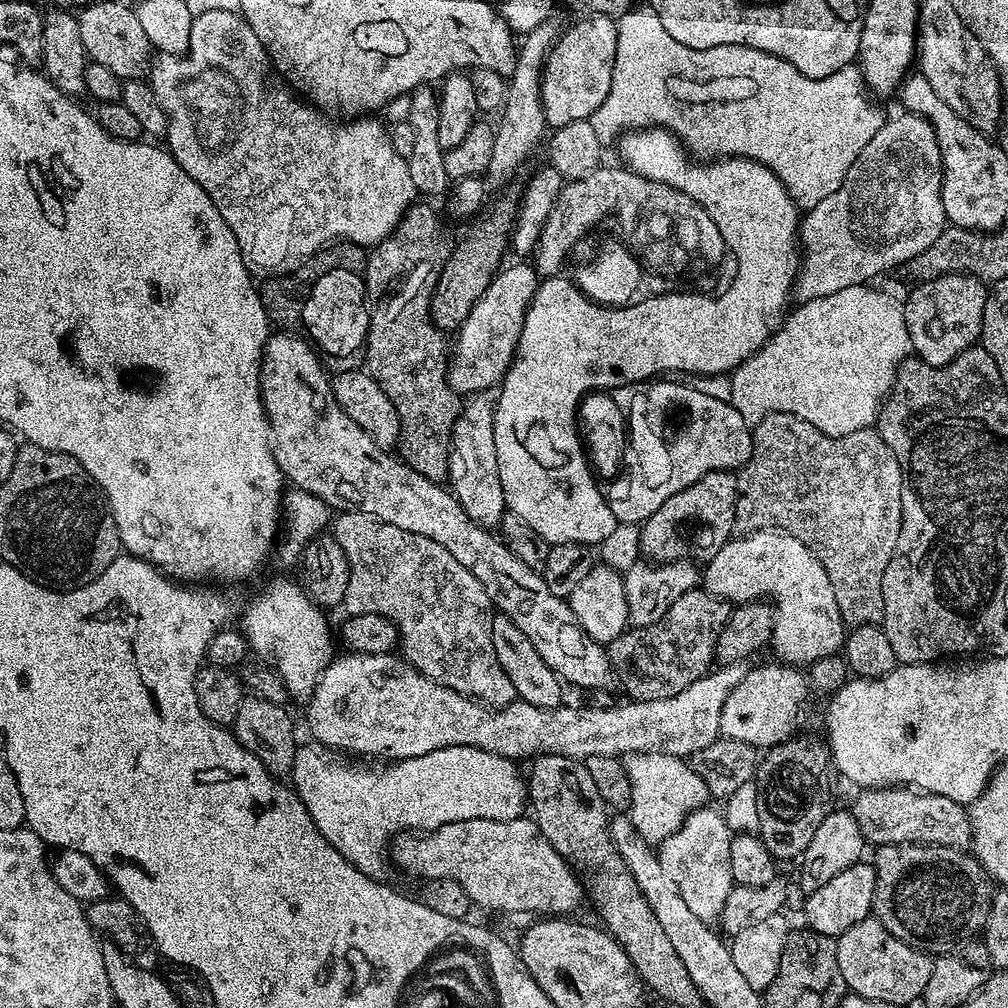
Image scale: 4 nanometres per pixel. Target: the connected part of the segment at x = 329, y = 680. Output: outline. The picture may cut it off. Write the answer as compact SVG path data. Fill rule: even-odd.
M348 652L343 655L337 655L331 664L326 665L316 682L312 699L306 705L311 739L340 754L359 752L362 756L385 756L383 759L388 762L418 758L422 754L430 754L430 750L442 750L446 746L474 746L513 762L550 754L586 762L591 756L623 758L634 752L665 752L671 756L692 758L706 750L710 742L721 739L722 706L726 706L726 698L734 686L742 682L746 671L744 664L713 667L705 676L698 678L698 682L690 682L686 690L665 700L632 700L617 708L539 708L519 698L511 704L489 706L434 682L392 654L375 656Z

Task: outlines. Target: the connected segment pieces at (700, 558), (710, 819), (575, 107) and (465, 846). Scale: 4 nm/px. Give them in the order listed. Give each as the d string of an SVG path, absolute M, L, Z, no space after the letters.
M731 471L707 472L692 485L685 486L680 491L673 491L670 498L662 503L650 518L643 521L640 529L640 551L645 557L661 564L669 564L675 560L691 560L693 562L707 562L733 539L734 510L736 509L736 476Z
M705 806L697 812L690 812L684 825L658 846L662 870L666 870L666 874L670 874L674 882L678 882L678 890L682 890L686 906L690 906L693 914L698 914L698 918L709 924L719 921L730 890L735 887L730 863L733 833L725 815L711 808Z
M588 14L585 17L585 20L580 20L559 33L556 43L545 58L541 74L541 102L545 110L545 122L552 130L570 122L591 120L594 110L598 110L598 106L606 102L606 94L610 94L610 78L614 78L614 58L618 54L617 21L611 16Z
M470 818L469 820L463 820L462 822L450 822L446 826L442 826L441 828L436 828L433 832L427 834L401 834L395 839L393 839L390 845L390 860L393 865L397 864L398 867L401 868L404 872L409 872L412 876L420 876L419 879L421 881L426 880L433 880L434 878L454 878L454 882L458 882L458 886L462 886L462 890L466 890L466 894L470 899L472 899L473 905L477 909L479 908L489 908L492 912L540 912L536 914L543 914L545 917L548 918L564 918L567 917L569 914L575 913L572 912L575 910L576 907L580 904L580 899L585 899L586 896L586 888L585 885L582 883L581 877L580 880L576 875L578 875L577 869L573 867L573 865L569 864L567 860L563 860L562 857L558 854L558 850L554 850L554 846L550 846L550 842L546 842L546 838L542 834L542 830L538 825L536 825L536 821L531 818L521 818L519 820L491 820L490 818Z

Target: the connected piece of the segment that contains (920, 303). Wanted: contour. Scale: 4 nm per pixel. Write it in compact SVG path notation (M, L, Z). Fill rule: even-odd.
M950 272L939 280L920 282L903 301L906 330L912 339L915 355L930 366L941 368L980 339L982 310L986 310L989 285L973 276Z

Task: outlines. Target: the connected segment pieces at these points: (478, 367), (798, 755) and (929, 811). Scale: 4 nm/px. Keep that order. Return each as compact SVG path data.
M528 262L516 263L520 264L509 263L501 267L490 286L486 286L482 298L474 302L466 322L462 322L455 333L457 336L456 340L454 336L448 366L448 384L457 394L480 394L495 389L503 381L516 356L516 344L538 285L535 267Z
M797 734L763 753L758 769L758 835L777 861L803 856L822 818L833 811L832 776L832 751L821 737Z
M907 786L865 788L855 794L856 801L850 805L850 811L869 845L946 844L961 850L971 845L972 827L968 809L950 798Z

